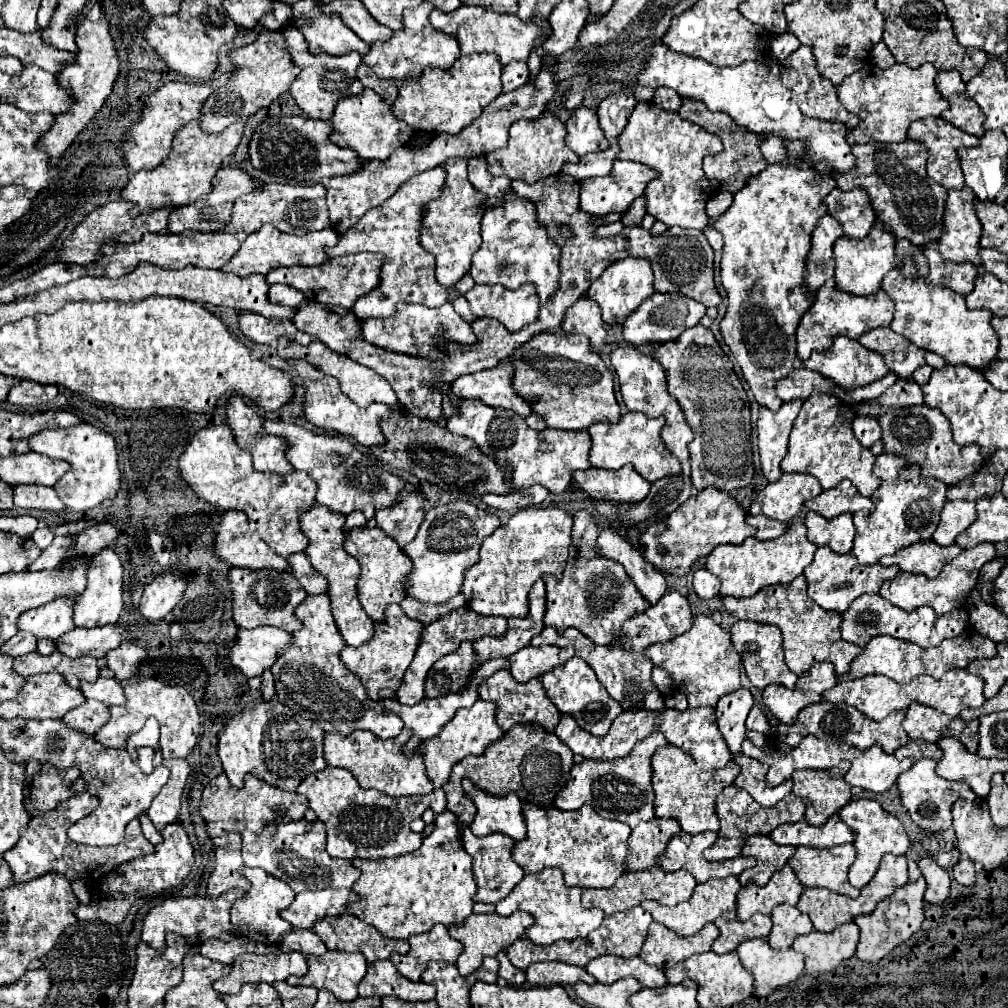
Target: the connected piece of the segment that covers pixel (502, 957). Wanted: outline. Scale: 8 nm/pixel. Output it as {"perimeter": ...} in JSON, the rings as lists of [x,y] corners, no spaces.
{"perimeter":[[[498,952],[496,960],[500,962],[500,970],[498,970],[498,976],[500,976],[500,978],[504,978],[508,984],[514,984],[514,986],[524,984],[524,980],[526,980],[526,978],[524,978],[524,972],[518,970],[518,968],[514,968],[504,952]]]}

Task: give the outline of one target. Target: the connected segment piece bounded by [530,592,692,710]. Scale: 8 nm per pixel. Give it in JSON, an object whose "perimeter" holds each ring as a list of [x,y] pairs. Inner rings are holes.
{"perimeter":[[[666,592],[646,612],[638,612],[636,616],[632,616],[632,620],[626,620],[622,634],[612,644],[598,646],[592,640],[588,640],[588,636],[584,636],[584,634],[582,634],[582,638],[572,640],[552,626],[546,626],[542,630],[542,634],[534,636],[534,640],[530,644],[532,646],[540,646],[540,644],[570,646],[570,644],[576,644],[576,656],[582,658],[596,672],[600,684],[608,690],[608,694],[616,702],[620,702],[620,706],[624,710],[664,710],[664,696],[656,690],[656,686],[650,680],[650,672],[654,666],[650,660],[644,658],[644,650],[654,642],[668,642],[668,640],[680,636],[682,632],[686,632],[690,628],[690,624],[692,624],[692,612],[690,612],[688,600],[680,592]]]}

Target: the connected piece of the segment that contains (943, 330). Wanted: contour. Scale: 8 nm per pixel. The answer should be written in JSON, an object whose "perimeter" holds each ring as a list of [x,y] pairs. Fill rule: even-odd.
{"perimeter":[[[896,238],[896,266],[882,280],[882,290],[894,300],[894,320],[890,328],[906,336],[916,346],[936,352],[948,360],[948,364],[968,364],[976,370],[986,370],[988,364],[996,358],[998,336],[990,326],[992,312],[988,310],[968,310],[964,296],[948,288],[932,288],[928,284],[928,260],[924,260],[924,246],[916,246],[910,240]],[[912,256],[916,264],[916,276],[908,280],[900,272],[900,264]]]}

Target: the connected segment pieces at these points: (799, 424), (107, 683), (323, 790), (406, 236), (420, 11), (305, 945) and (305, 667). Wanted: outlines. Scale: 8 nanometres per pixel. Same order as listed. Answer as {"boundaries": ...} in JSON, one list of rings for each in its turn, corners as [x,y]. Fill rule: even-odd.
{"boundaries":[[[[814,392],[808,400],[804,400],[800,414],[794,420],[788,454],[780,464],[782,472],[810,474],[818,478],[824,490],[834,488],[840,480],[846,478],[856,486],[856,490],[862,496],[872,496],[872,492],[880,484],[880,480],[872,474],[874,456],[856,440],[852,432],[852,420],[854,420],[854,412],[840,398],[832,394]]],[[[98,678],[96,682],[82,682],[80,684],[80,690],[86,698],[94,698],[98,702],[104,702],[108,706],[116,706],[116,704],[124,704],[126,698],[124,698],[124,692],[122,692],[122,686],[116,678]]],[[[324,768],[312,776],[306,776],[304,782],[296,788],[310,802],[310,808],[326,824],[328,842],[326,850],[334,858],[388,858],[400,856],[420,848],[422,836],[410,830],[410,822],[420,818],[426,808],[432,808],[434,814],[446,810],[446,796],[442,788],[436,788],[428,796],[406,796],[392,798],[384,796],[378,790],[364,790],[356,778],[346,768]]],[[[432,168],[430,172],[422,172],[418,176],[412,176],[408,182],[404,182],[394,196],[390,196],[380,208],[372,208],[372,212],[366,212],[364,218],[356,222],[356,228],[348,228],[344,236],[336,242],[336,246],[328,248],[328,256],[336,258],[342,254],[356,254],[356,252],[374,252],[384,254],[384,264],[380,270],[380,284],[370,292],[370,296],[362,296],[362,300],[356,300],[352,312],[366,320],[366,318],[388,318],[392,312],[396,312],[398,302],[410,302],[410,304],[422,304],[422,306],[442,306],[448,300],[448,288],[438,284],[434,278],[434,256],[426,252],[420,246],[418,240],[418,228],[422,222],[422,204],[426,204],[432,198],[440,196],[440,186],[444,184],[446,172],[444,168]]],[[[422,2],[418,8],[404,12],[404,28],[400,32],[392,32],[392,36],[384,42],[376,42],[370,46],[370,52],[362,56],[362,62],[368,64],[380,80],[392,80],[398,86],[404,80],[420,80],[420,74],[426,66],[448,70],[460,58],[460,46],[454,36],[438,32],[430,26],[428,14],[432,12],[430,2]]],[[[292,928],[292,932],[288,932],[288,936],[284,936],[284,940],[280,944],[276,944],[276,948],[280,952],[302,952],[302,954],[312,954],[312,956],[322,956],[326,952],[324,942],[312,932],[304,932],[298,928]]],[[[306,596],[296,608],[302,628],[292,634],[292,644],[278,656],[272,666],[276,696],[282,704],[288,704],[292,712],[314,720],[324,732],[352,734],[354,730],[370,730],[378,738],[394,738],[402,730],[402,720],[384,712],[382,702],[372,702],[362,682],[342,664],[340,648],[344,640],[334,624],[330,610],[330,596]]]]}

